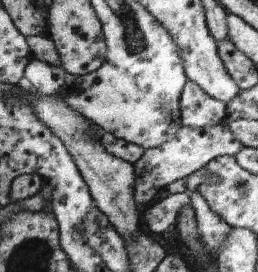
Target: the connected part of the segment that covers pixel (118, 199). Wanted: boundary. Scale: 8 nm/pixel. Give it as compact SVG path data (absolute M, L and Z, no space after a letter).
M30 94L34 113L48 128L62 140L75 160L80 174L89 186L95 206L98 207L122 238L134 236L140 224L140 214L134 198L135 166L128 161L112 156L94 136L93 124L81 113L70 108L59 97Z

